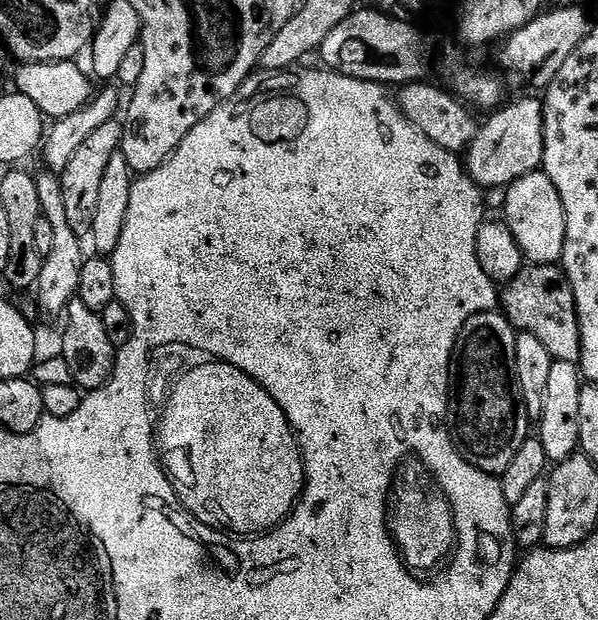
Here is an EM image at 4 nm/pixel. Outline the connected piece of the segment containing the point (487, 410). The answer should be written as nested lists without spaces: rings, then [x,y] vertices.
[[[491,311],[472,315],[468,323],[458,332],[454,340],[454,351],[450,354],[450,408],[448,424],[454,448],[468,463],[480,471],[501,475],[512,463],[516,451],[524,447],[526,438],[532,433],[532,418],[526,410],[524,395],[516,375],[516,339],[518,333],[501,312]]]

